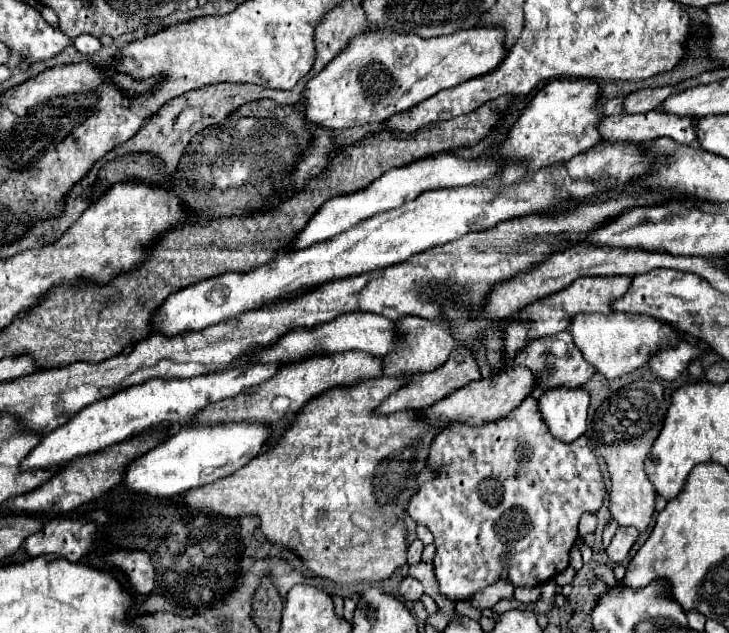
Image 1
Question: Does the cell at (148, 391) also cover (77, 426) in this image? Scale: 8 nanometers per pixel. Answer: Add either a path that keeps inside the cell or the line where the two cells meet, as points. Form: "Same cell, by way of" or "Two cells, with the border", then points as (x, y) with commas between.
Same cell, by way of (102, 413), (84, 416)

